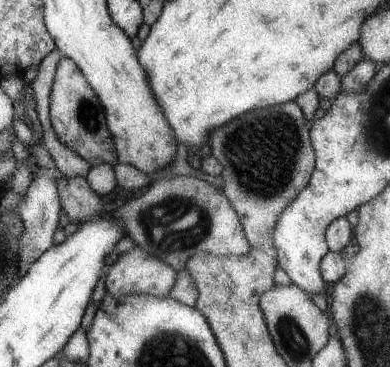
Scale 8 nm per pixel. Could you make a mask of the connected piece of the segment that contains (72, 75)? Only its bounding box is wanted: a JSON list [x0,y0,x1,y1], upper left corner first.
[50,57,119,167]

